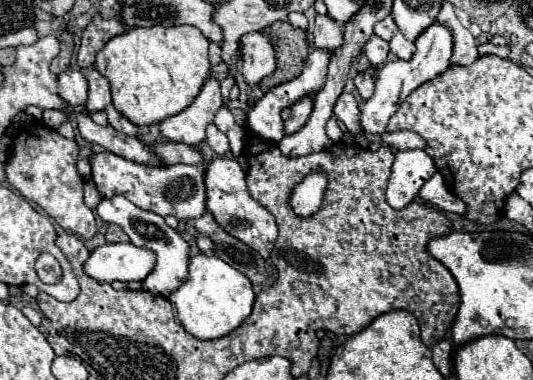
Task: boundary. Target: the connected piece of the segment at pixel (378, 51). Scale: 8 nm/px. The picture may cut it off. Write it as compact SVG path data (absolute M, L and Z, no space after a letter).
M372 35L370 41L368 41L366 47L364 47L364 55L368 57L368 61L370 61L372 65L382 65L382 63L386 63L388 53L390 53L388 41L384 41L384 39L378 37L378 35Z

